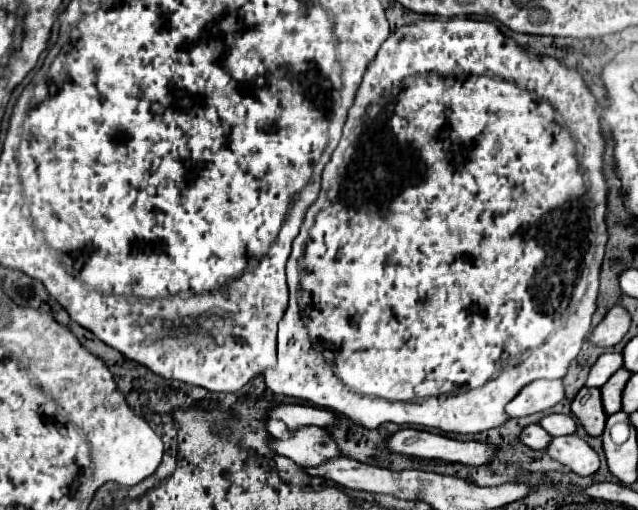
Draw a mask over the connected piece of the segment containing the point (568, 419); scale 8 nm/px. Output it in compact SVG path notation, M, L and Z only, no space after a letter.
M549 414L539 422L551 436L563 436L563 434L575 434L577 422L573 416L567 414Z

